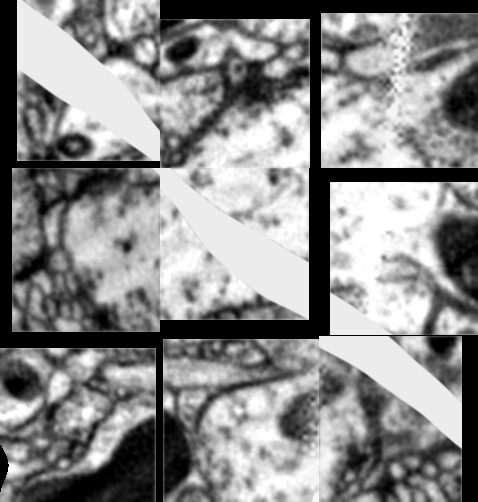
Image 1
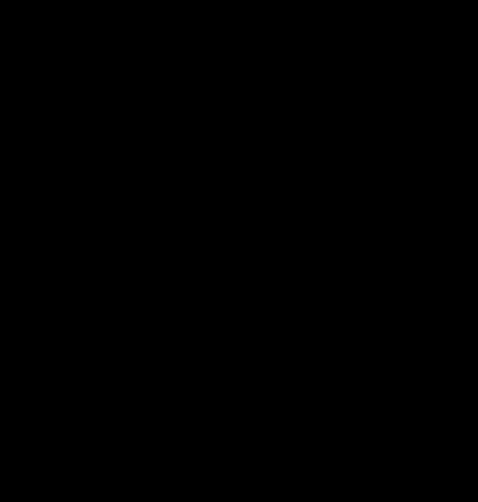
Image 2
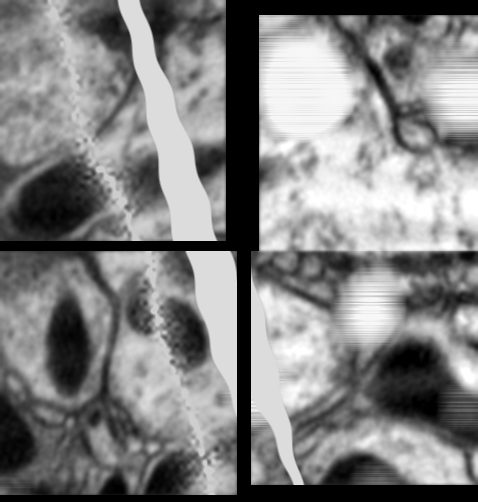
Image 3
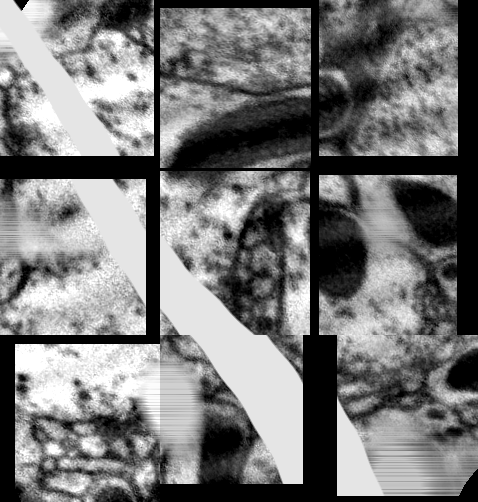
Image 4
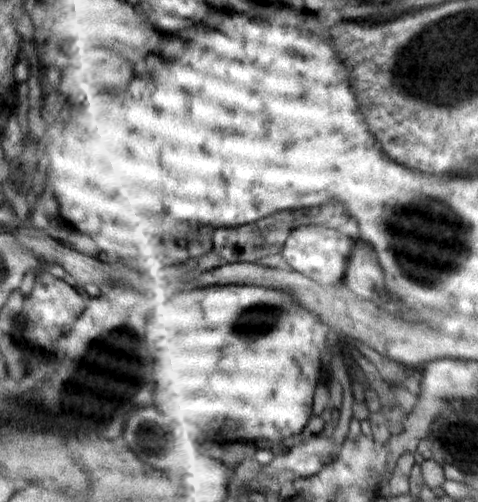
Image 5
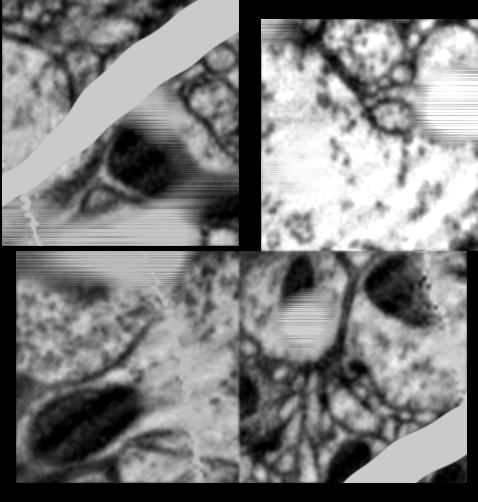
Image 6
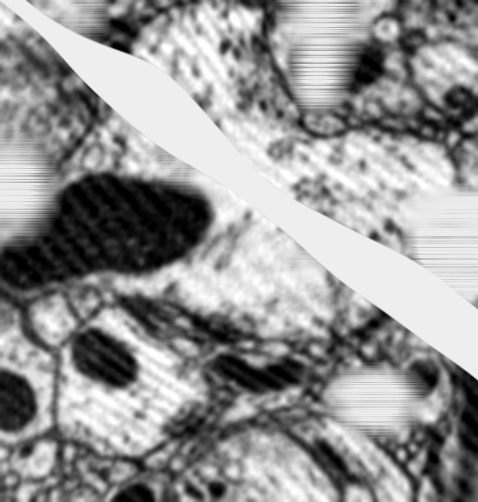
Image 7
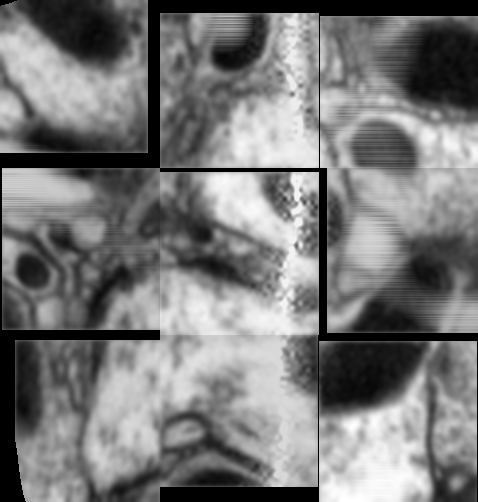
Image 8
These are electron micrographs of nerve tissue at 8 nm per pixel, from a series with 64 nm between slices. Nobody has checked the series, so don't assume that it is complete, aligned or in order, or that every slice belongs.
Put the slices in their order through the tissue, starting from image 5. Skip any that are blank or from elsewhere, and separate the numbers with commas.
5, 1, 6, 3, 4, 8, 7

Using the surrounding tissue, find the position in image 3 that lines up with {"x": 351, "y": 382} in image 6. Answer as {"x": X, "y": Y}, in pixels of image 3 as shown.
{"x": 110, "y": 421}

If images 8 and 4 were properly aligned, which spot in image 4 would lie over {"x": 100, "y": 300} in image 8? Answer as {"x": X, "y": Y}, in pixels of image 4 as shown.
{"x": 114, "y": 427}

